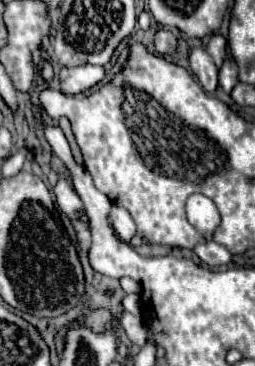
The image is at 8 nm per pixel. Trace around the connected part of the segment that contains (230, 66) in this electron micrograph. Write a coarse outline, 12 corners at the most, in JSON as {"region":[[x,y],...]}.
{"region":[[229,56],[219,70],[225,94],[237,86],[237,62]]}

